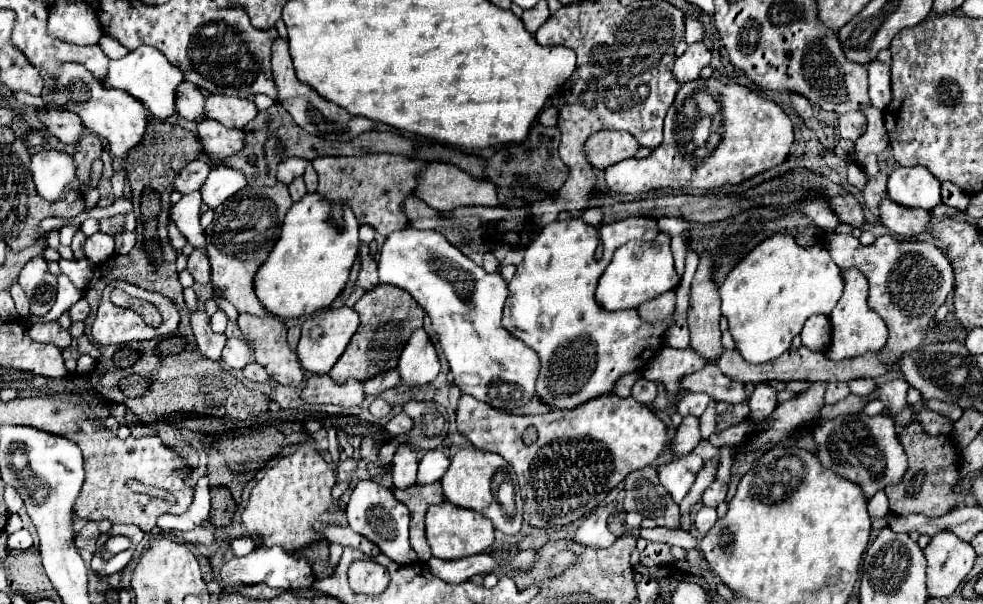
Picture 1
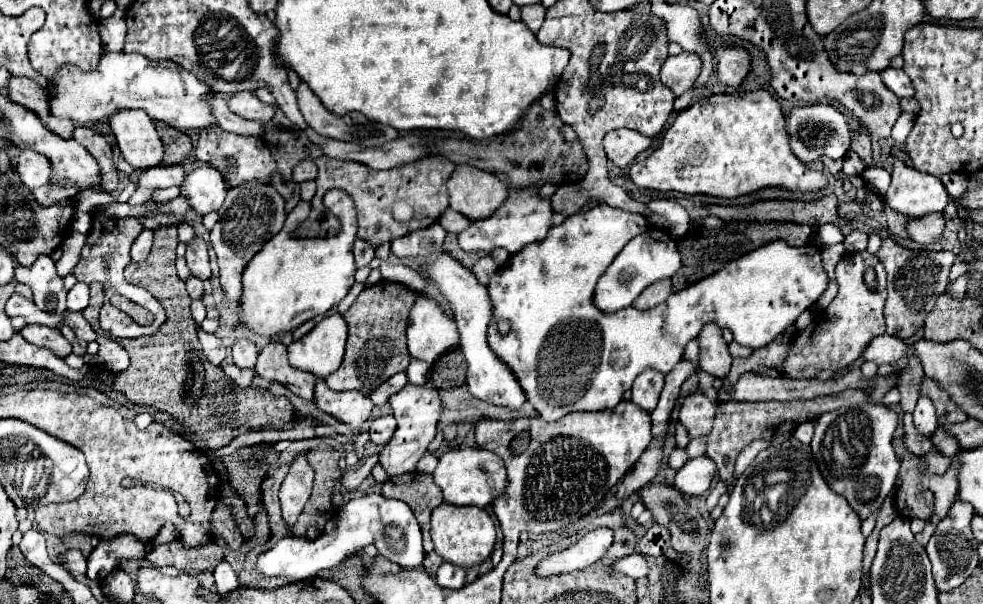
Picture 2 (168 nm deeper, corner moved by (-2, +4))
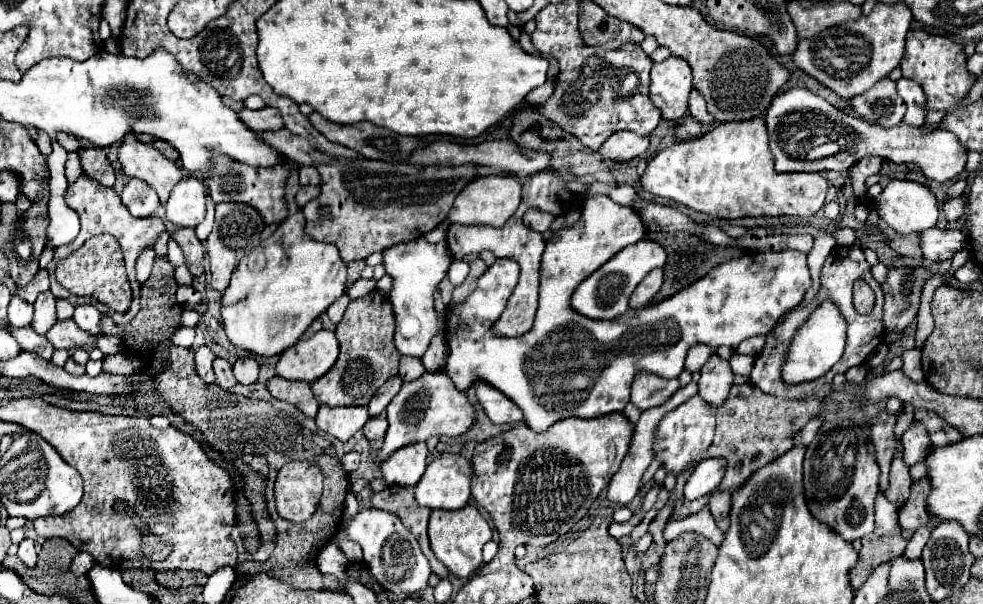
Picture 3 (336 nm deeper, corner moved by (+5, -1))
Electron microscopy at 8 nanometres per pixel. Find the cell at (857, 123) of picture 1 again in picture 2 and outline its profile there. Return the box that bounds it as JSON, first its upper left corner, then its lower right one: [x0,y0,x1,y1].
[851,133,873,167]

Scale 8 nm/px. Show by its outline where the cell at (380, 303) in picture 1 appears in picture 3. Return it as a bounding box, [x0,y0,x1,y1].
[312,290,400,406]

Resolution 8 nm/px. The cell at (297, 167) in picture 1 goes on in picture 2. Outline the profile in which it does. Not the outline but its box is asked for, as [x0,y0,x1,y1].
[293,161,317,183]

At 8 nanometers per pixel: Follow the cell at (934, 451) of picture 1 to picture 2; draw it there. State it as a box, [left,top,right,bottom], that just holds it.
[893,439,951,519]

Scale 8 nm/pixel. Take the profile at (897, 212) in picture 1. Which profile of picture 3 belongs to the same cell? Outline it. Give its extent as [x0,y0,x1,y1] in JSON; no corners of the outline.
[920,228,964,262]

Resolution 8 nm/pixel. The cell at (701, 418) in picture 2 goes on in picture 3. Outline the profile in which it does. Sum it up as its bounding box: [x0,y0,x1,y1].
[656,394,714,474]

